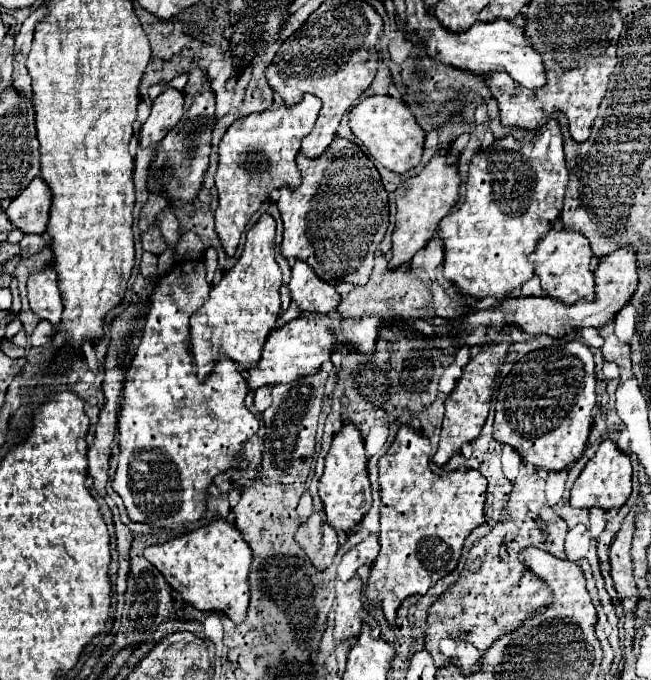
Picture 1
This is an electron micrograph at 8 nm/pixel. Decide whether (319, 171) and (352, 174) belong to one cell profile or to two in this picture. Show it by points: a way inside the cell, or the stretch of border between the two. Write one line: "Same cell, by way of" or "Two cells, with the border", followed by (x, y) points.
Same cell, by way of (327, 163), (338, 165)

